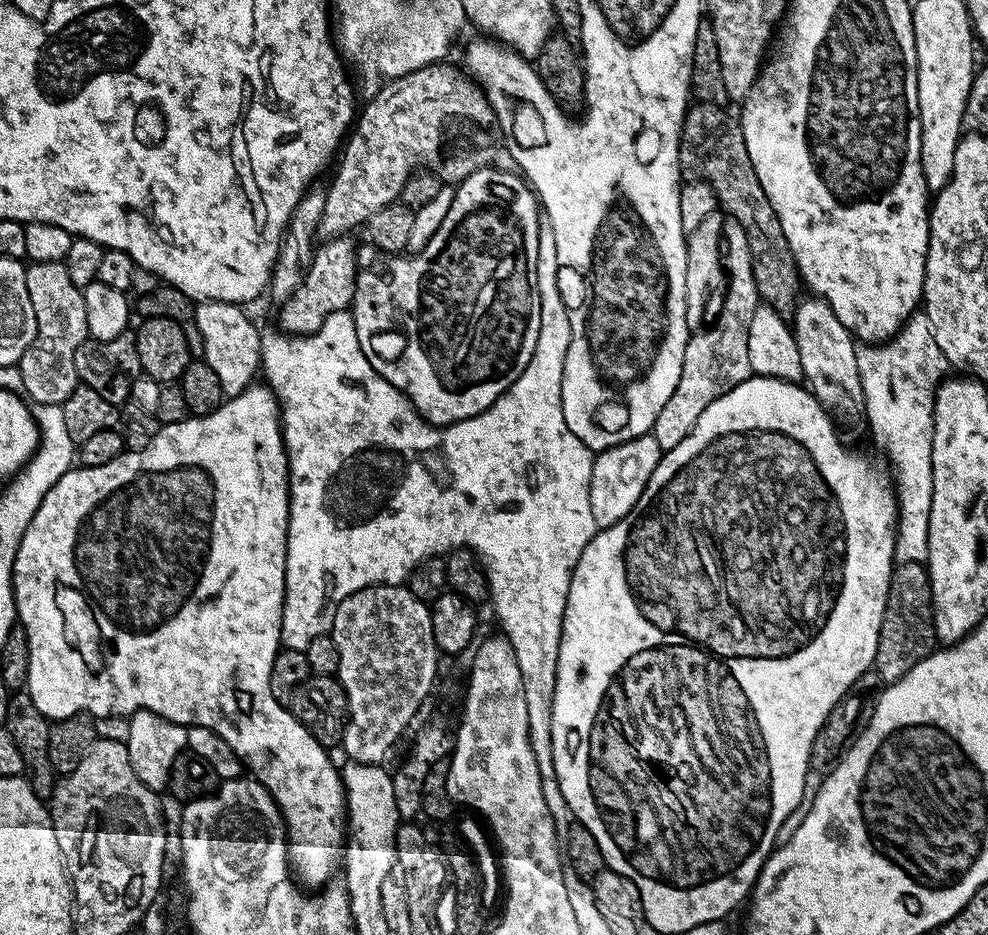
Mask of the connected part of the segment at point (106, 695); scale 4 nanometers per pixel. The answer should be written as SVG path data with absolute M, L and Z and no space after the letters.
M253 386L247 388L240 396L233 396L225 399L219 408L214 409L208 416L192 416L187 420L178 422L177 424L166 424L161 427L160 432L146 446L135 450L125 450L119 456L114 457L110 462L106 462L102 466L73 466L68 469L66 474L62 474L62 478L58 478L58 482L54 482L54 486L42 498L42 506L38 506L38 510L34 514L34 518L30 522L30 526L26 530L26 534L22 534L22 542L18 546L18 554L14 558L14 570L12 571L12 593L16 599L16 614L18 617L19 627L24 629L26 638L30 642L30 674L28 675L27 692L34 702L34 706L38 706L38 710L42 710L42 714L48 717L49 721L55 722L65 720L71 716L87 714L93 718L101 718L100 716L121 716L127 718L135 714L135 712L153 712L162 718L166 718L175 724L183 724L193 728L210 728L214 734L221 736L230 746L230 750L234 750L234 754L238 754L241 765L250 771L251 779L260 783L263 788L268 791L274 798L276 805L280 807L280 814L284 817L286 825L286 835L288 838L288 862L291 871L294 873L295 879L301 885L309 884L309 889L316 890L321 886L327 885L333 879L332 876L341 871L342 857L346 851L346 809L344 806L344 782L342 772L339 767L332 765L332 760L328 757L329 749L318 743L310 734L310 730L306 730L306 726L302 726L302 722L298 722L292 717L291 711L281 701L274 698L274 694L270 690L270 670L274 666L274 658L277 652L281 651L280 627L282 626L282 614L284 613L284 587L286 586L286 550L288 549L288 515L290 514L290 506L288 505L288 452L284 449L284 433L282 431L282 421L280 419L280 401L277 400L275 392L267 386Z

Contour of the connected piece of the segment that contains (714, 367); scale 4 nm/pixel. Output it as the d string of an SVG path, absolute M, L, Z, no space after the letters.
M725 223L722 255L724 271L728 273L726 302L722 306L722 314L716 317L711 326L689 335L678 386L674 394L670 394L670 402L662 406L662 414L658 414L650 433L658 438L658 446L662 450L678 446L678 442L682 442L682 438L694 430L694 422L698 422L702 410L706 410L710 402L722 398L722 394L734 390L734 386L746 382L753 375L750 350L746 350L746 342L750 338L750 321L754 318L754 310L762 301L754 282L750 238L746 238L746 230L742 230L742 226Z

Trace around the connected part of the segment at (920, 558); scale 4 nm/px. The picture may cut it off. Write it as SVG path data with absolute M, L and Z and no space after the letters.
M922 310L913 312L891 340L865 347L862 356L864 361L858 366L858 374L862 378L866 425L872 431L873 442L892 463L890 479L896 493L895 563L924 564L928 559L930 506L934 490L934 402L936 389L949 375L950 365L938 342L934 342L930 318L926 318Z

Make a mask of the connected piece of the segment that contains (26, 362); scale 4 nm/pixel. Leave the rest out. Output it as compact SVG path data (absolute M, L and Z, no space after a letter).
M62 262L29 263L25 267L26 290L30 290L30 303L34 305L36 337L22 354L19 370L26 370L30 384L48 386L48 404L63 406L76 388L76 351L89 339L86 326L86 302L81 288L74 286L70 270Z

